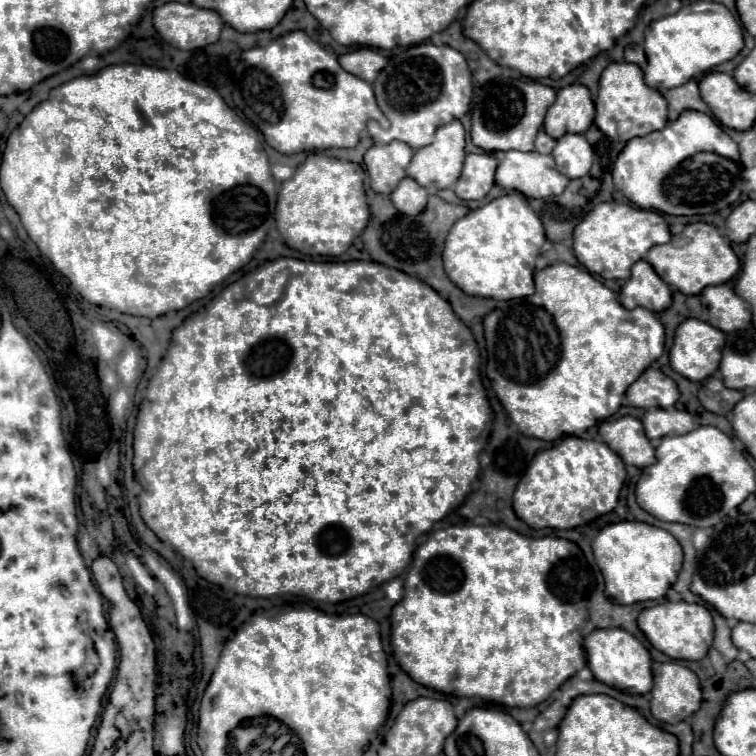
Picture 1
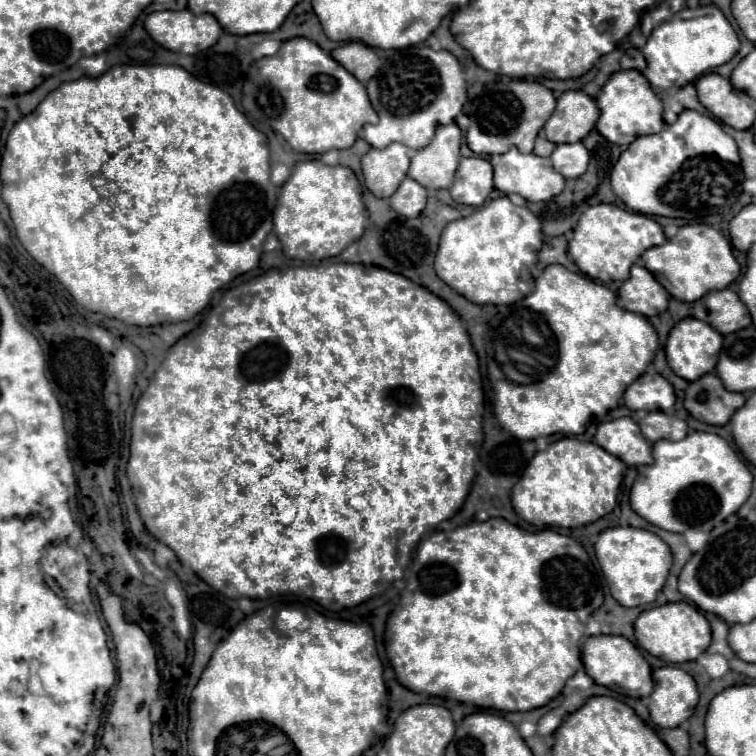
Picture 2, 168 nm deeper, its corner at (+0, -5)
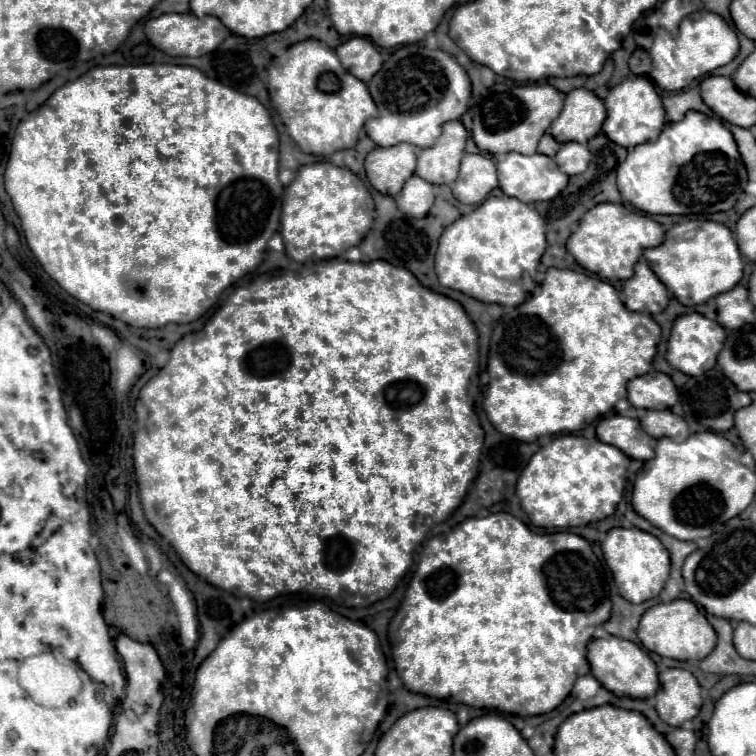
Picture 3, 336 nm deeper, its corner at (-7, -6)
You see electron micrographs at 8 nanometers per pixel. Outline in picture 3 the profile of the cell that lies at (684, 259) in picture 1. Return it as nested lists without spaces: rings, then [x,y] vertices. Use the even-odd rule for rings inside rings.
[[[687,220],[667,230],[663,244],[643,252],[649,268],[683,306],[705,304],[709,298],[727,292],[743,278],[743,260],[725,224],[713,220]]]

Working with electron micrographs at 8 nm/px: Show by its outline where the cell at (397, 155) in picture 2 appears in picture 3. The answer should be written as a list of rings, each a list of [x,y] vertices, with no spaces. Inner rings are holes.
[[[401,142],[389,148],[375,148],[365,158],[365,172],[375,190],[397,196],[405,180],[413,176],[417,146]]]

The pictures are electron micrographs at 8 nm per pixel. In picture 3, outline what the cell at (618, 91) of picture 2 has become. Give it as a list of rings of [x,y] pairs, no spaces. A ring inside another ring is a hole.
[[[631,76],[619,82],[609,90],[609,96],[605,98],[607,118],[603,122],[603,132],[609,140],[615,144],[621,144],[623,148],[633,148],[637,144],[657,140],[657,136],[663,130],[665,124],[665,110],[661,104],[661,98],[653,84],[643,76]]]

